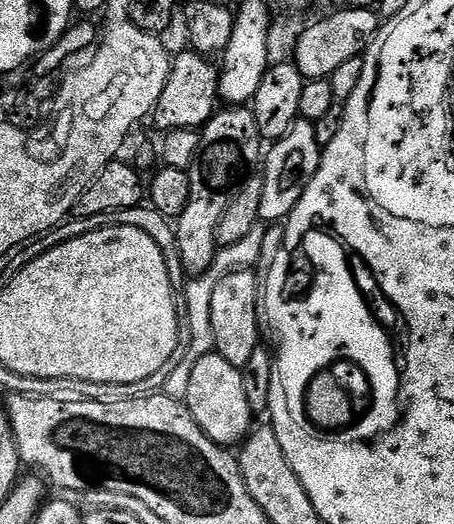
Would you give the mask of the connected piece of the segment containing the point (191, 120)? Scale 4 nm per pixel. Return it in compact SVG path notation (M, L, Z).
M196 51L181 53L172 58L169 78L163 87L163 95L159 95L159 103L154 107L151 121L161 131L171 129L200 130L219 109L221 92L221 75L216 64L213 65L208 56Z

